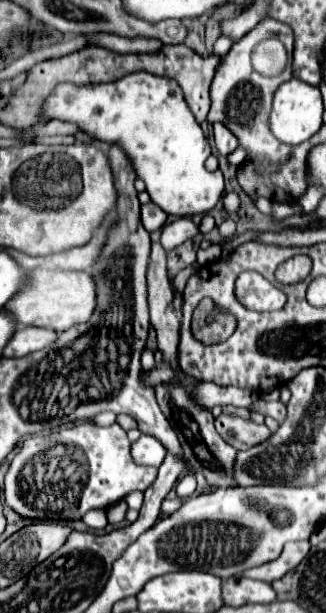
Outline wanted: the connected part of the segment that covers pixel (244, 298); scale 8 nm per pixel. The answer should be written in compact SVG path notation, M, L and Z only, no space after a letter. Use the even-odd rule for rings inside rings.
M242 272L236 280L234 296L242 306L258 312L280 310L286 300L284 292L264 280L264 276L260 276L258 272Z

